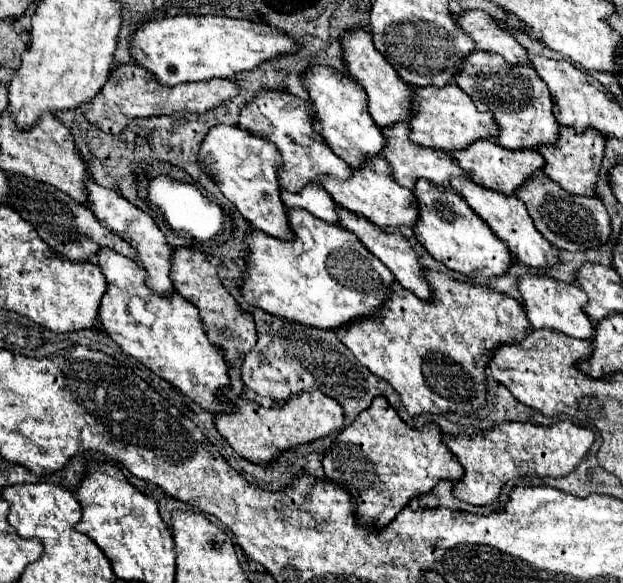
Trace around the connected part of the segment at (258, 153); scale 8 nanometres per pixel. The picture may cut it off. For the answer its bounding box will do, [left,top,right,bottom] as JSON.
[199,124,293,240]

